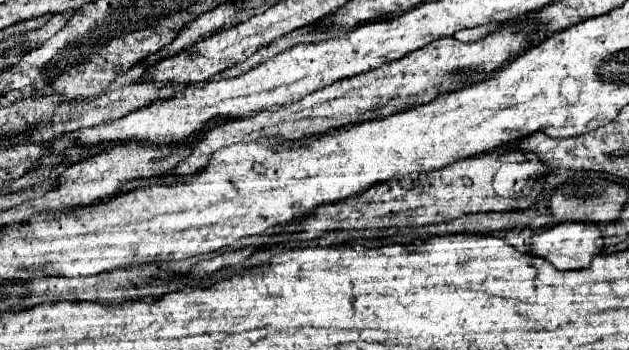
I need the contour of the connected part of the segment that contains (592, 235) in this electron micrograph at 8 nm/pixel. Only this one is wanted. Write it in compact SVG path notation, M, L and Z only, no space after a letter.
M562 222L550 228L540 228L540 232L534 232L530 254L548 260L558 270L580 270L580 268L588 268L592 256L602 252L602 248L604 248L604 240L600 230L594 224Z

